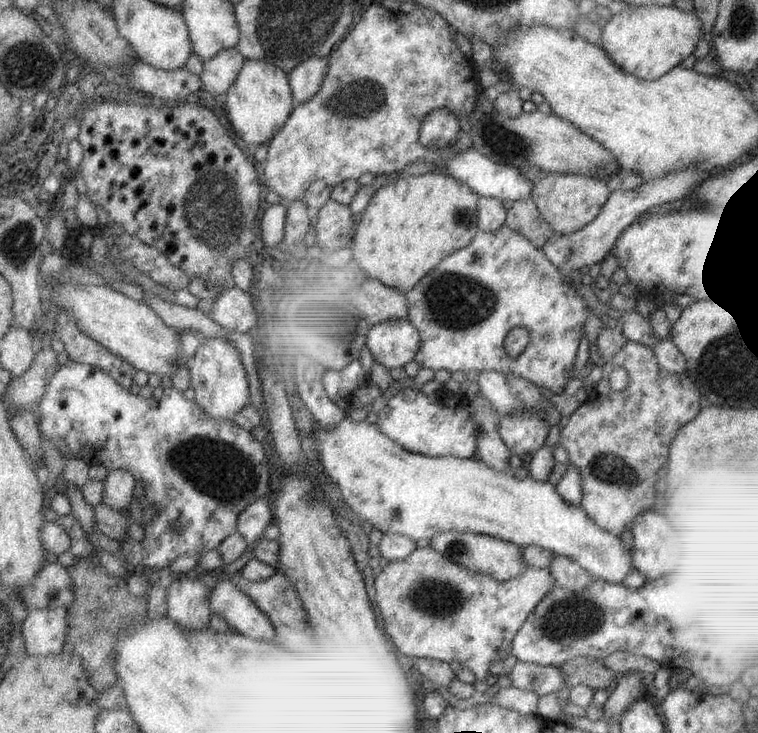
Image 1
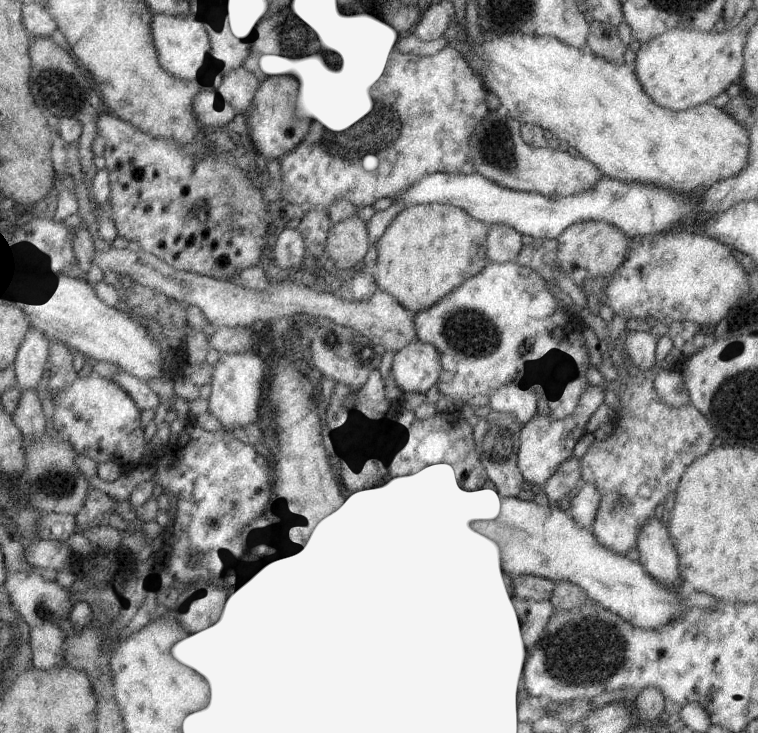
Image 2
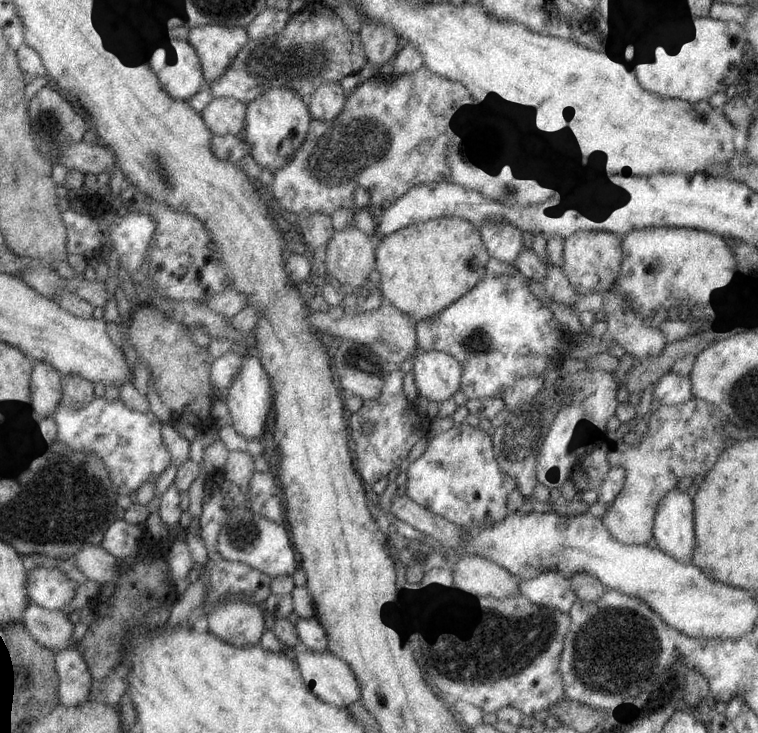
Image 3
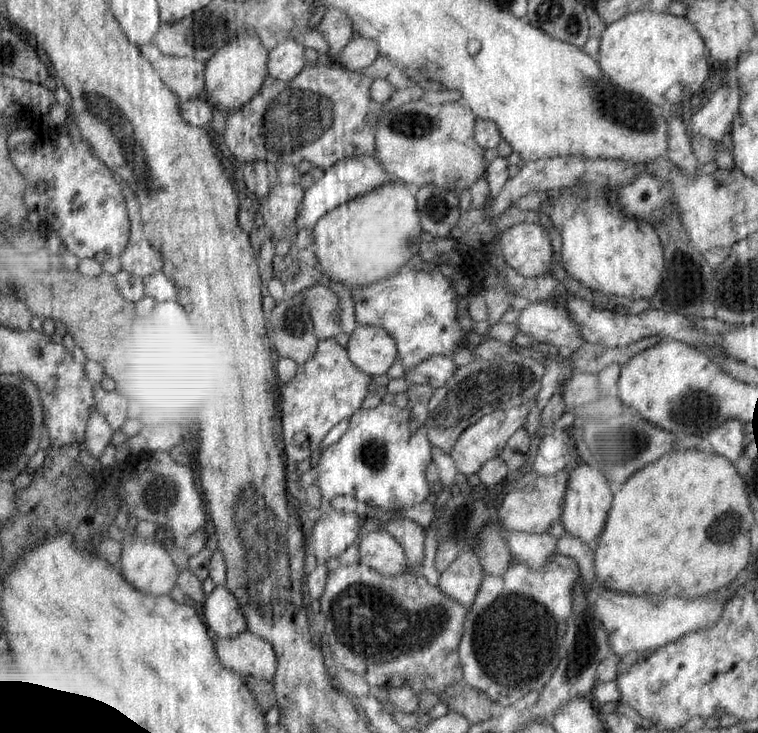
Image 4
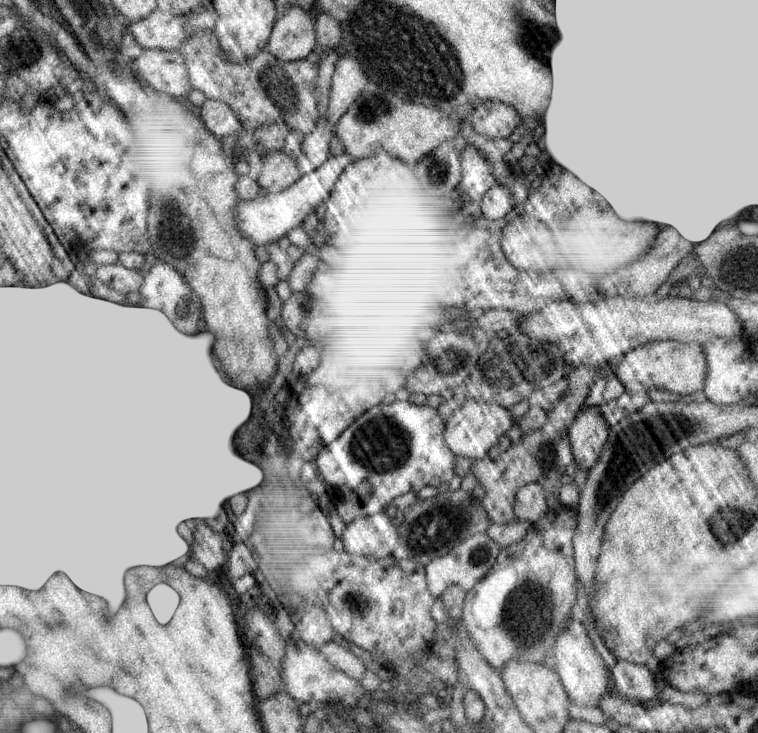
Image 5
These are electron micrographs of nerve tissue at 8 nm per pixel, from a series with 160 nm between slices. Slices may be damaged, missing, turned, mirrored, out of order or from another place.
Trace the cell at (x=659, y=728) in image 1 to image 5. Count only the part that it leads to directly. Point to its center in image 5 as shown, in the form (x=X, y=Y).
(x=585, y=678)

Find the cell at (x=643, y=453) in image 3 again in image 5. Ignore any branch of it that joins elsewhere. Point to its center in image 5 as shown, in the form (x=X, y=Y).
(x=529, y=504)

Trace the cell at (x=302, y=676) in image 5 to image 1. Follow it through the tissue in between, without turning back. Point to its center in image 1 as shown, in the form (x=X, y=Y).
(x=243, y=617)

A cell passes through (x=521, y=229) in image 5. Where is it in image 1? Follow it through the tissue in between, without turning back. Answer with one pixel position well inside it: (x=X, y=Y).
(x=567, y=202)

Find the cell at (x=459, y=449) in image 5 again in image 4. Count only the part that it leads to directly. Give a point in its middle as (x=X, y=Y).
(x=486, y=438)

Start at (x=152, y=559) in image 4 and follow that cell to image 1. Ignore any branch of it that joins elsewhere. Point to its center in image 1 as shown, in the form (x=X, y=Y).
(x=188, y=605)

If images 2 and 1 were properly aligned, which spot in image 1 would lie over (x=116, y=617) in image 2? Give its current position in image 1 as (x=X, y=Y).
(x=101, y=592)

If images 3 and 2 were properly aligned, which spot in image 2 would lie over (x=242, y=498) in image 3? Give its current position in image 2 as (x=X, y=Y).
(x=216, y=468)

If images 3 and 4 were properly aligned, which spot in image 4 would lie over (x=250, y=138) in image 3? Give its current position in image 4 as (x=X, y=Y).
(x=209, y=100)

